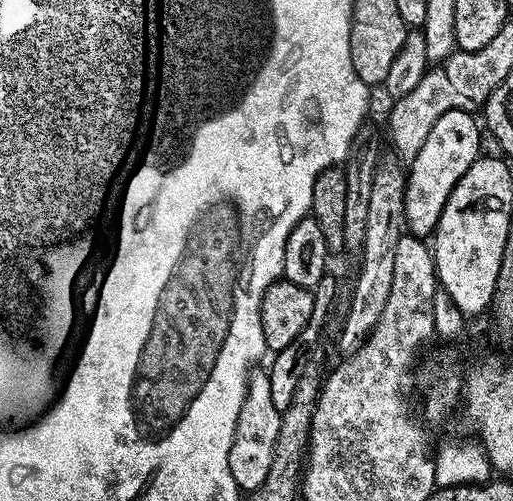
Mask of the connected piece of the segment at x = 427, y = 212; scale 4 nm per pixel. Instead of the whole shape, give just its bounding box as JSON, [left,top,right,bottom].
[404,110,483,236]

